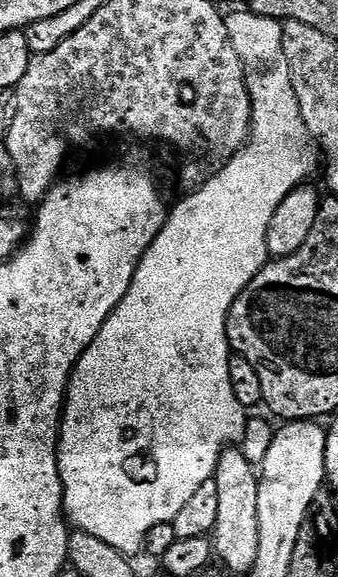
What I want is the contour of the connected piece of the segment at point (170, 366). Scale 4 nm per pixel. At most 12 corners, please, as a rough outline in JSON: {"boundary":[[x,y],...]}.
{"boundary":[[282,23],[250,138],[70,374],[64,514],[135,557],[241,444],[226,318],[318,167]]}

